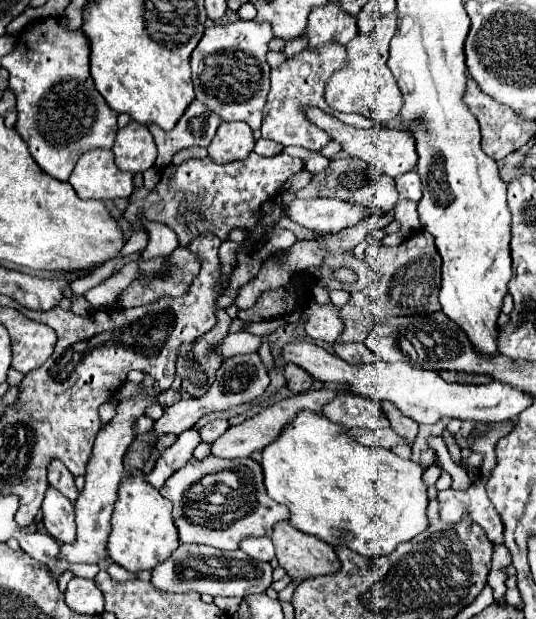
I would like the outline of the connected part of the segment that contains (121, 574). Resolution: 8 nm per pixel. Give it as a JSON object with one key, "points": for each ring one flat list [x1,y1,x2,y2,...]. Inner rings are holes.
{"points":[[112,563,107,569,107,572,113,579,118,582,137,579,137,574,131,574,130,571,127,571,116,563]]}

